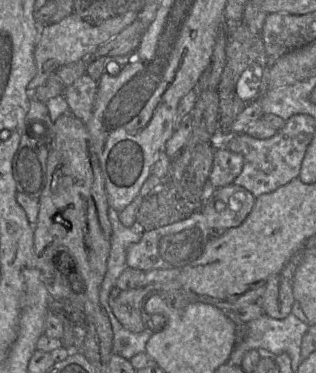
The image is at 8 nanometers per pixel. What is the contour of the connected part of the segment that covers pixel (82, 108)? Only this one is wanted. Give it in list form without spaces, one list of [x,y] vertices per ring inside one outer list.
[[[85,73],[63,91],[69,112],[84,124],[91,119],[97,89],[98,82]]]

